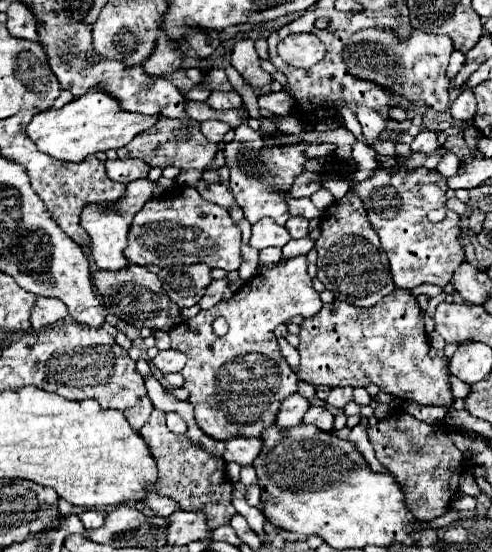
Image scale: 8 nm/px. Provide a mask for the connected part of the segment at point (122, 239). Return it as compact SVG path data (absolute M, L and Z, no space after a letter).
M139 179L139 181L133 181L133 183L127 185L125 199L121 199L109 211L107 209L101 209L101 207L95 207L95 205L83 209L83 213L81 213L81 225L83 225L83 229L91 237L91 255L93 255L93 261L97 263L99 269L123 271L123 269L129 267L129 259L123 255L123 251L127 247L127 241L129 241L129 237L127 237L129 235L129 225L131 225L135 213L141 211L141 207L153 197L155 187L157 187L155 181Z

